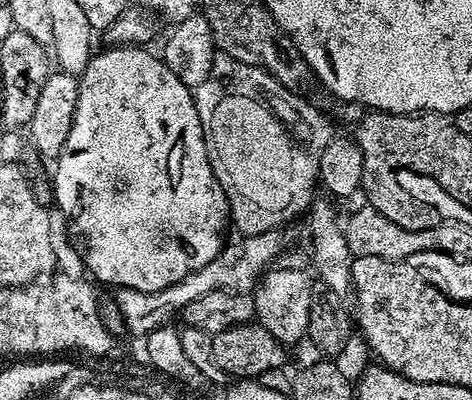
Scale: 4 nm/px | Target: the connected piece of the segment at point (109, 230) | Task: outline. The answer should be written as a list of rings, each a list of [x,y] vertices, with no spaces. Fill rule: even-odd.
[[[120,45],[118,47],[103,47],[90,58],[78,78],[79,94],[77,95],[75,117],[69,127],[68,137],[63,149],[57,156],[55,165],[55,197],[67,209],[75,209],[71,217],[71,229],[75,232],[75,241],[83,252],[83,261],[87,264],[86,272],[96,282],[105,281],[114,287],[136,289],[142,293],[156,293],[173,283],[177,283],[188,274],[200,269],[209,259],[213,259],[223,248],[223,228],[229,225],[229,210],[227,196],[213,175],[213,167],[207,158],[207,148],[203,138],[201,119],[198,118],[195,106],[195,94],[169,67],[163,62],[162,56],[150,53],[150,48],[138,45]]]

